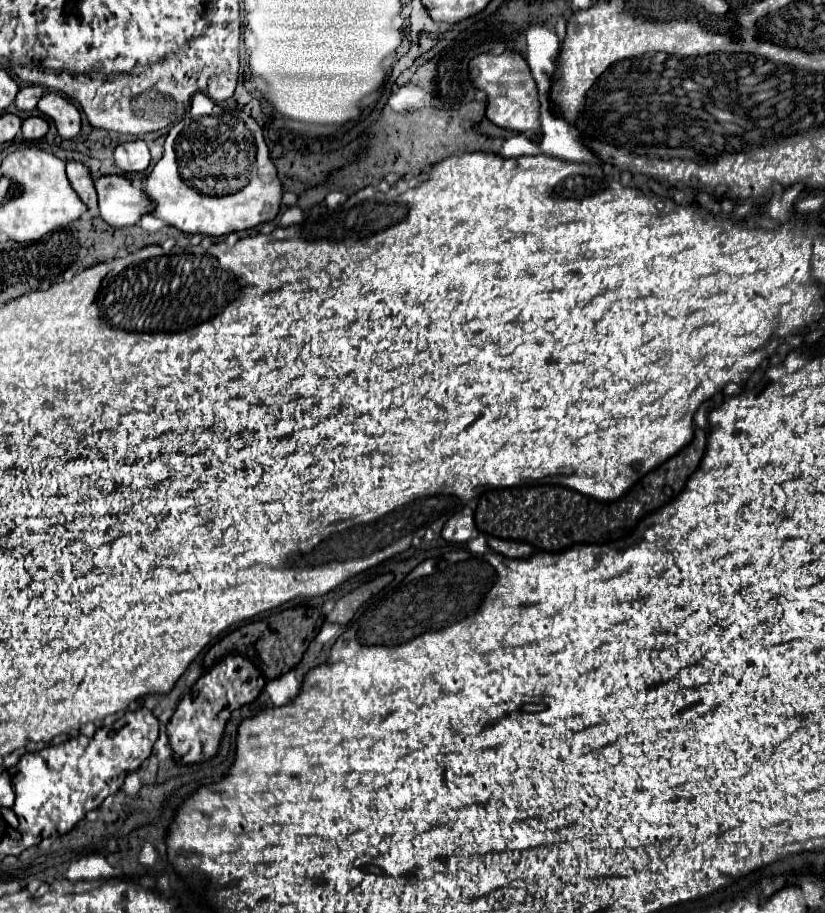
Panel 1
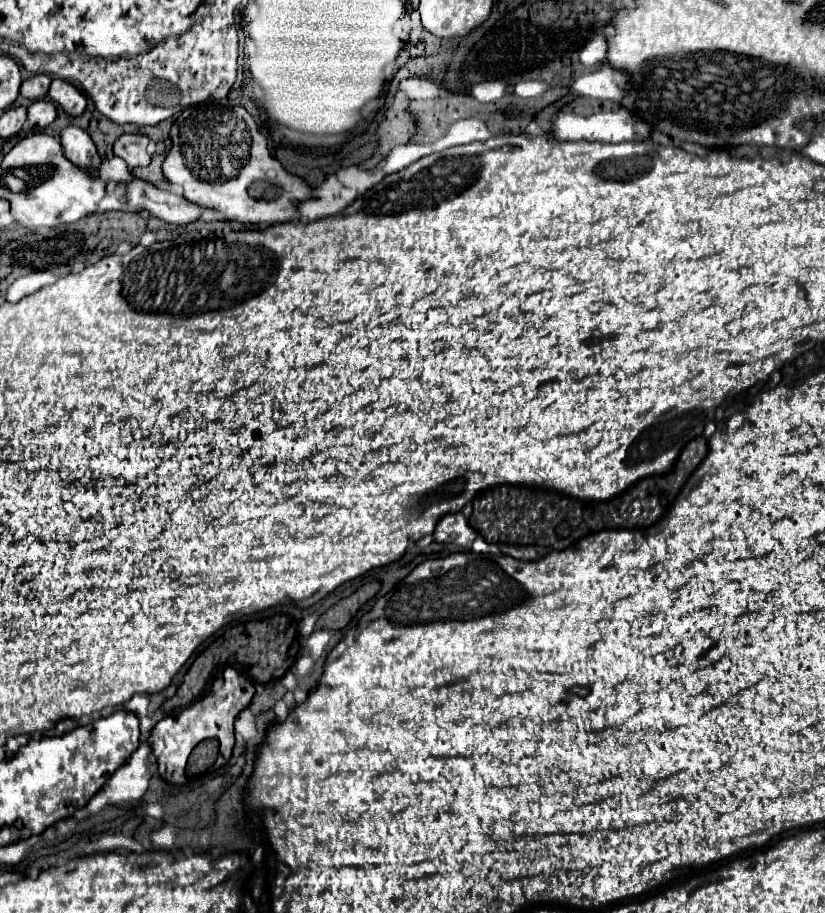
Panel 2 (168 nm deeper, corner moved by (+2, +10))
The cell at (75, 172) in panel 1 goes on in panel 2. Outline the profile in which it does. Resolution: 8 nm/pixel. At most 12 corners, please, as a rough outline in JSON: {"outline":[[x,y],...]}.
{"outline":[[61,129],[65,155],[79,167],[101,165],[97,147],[85,129]]}

